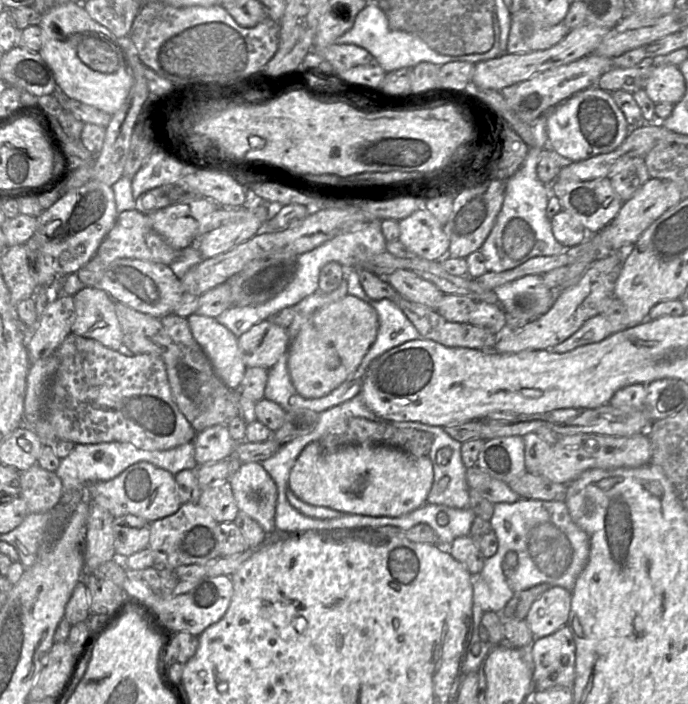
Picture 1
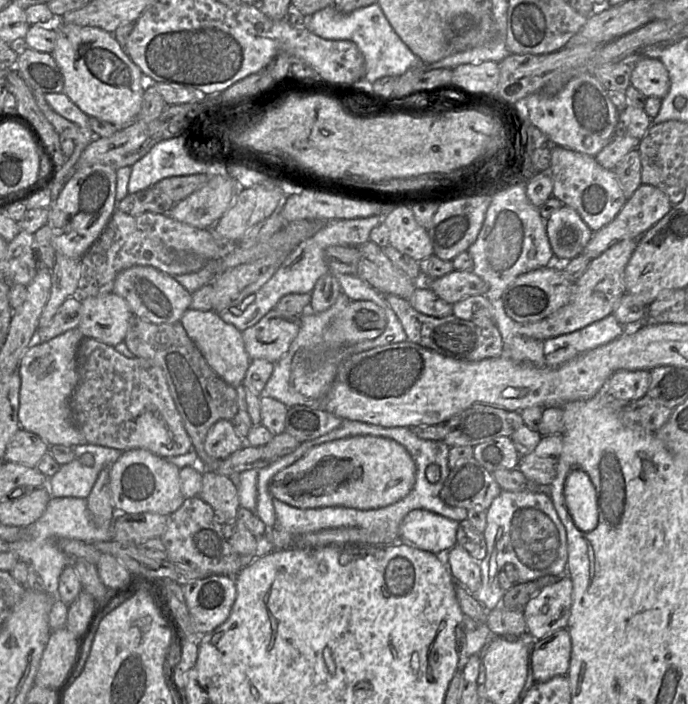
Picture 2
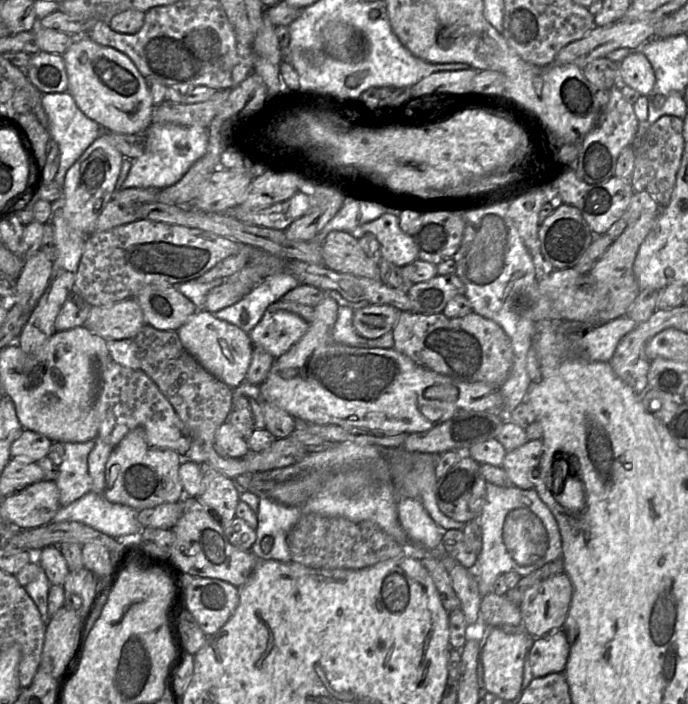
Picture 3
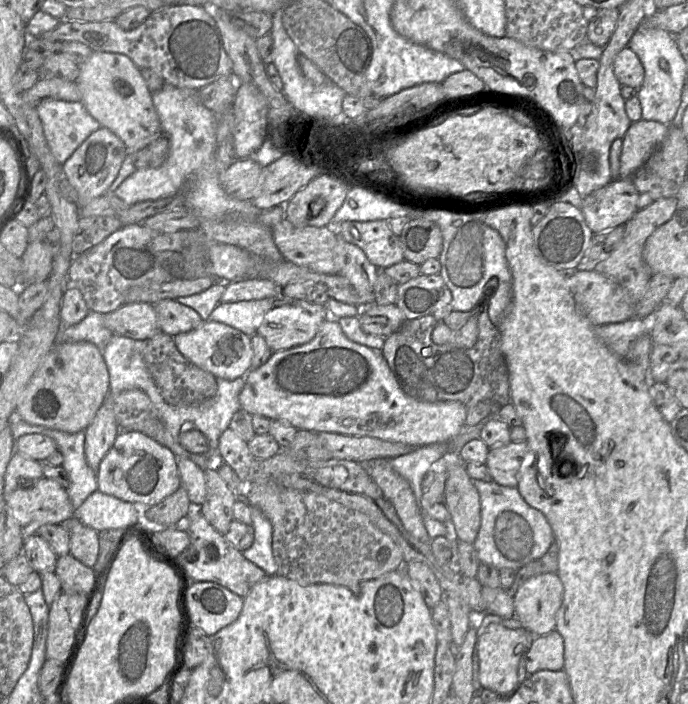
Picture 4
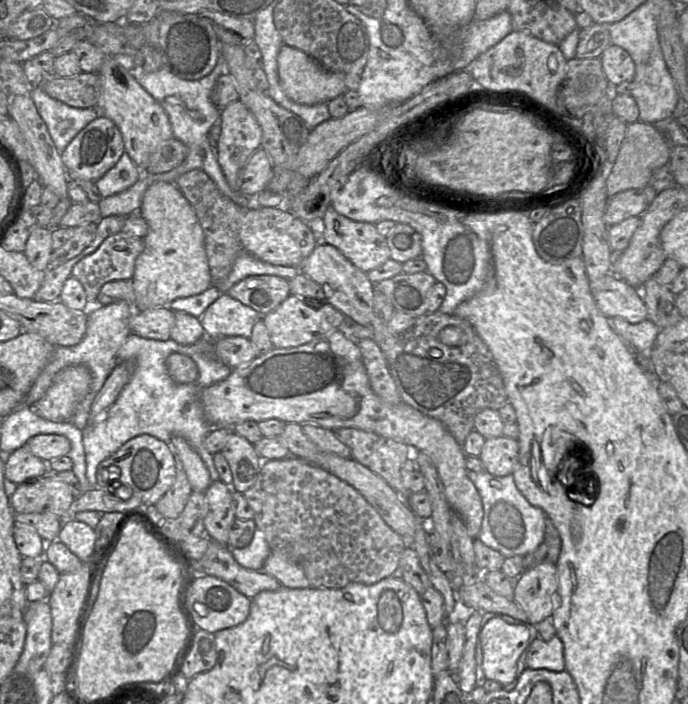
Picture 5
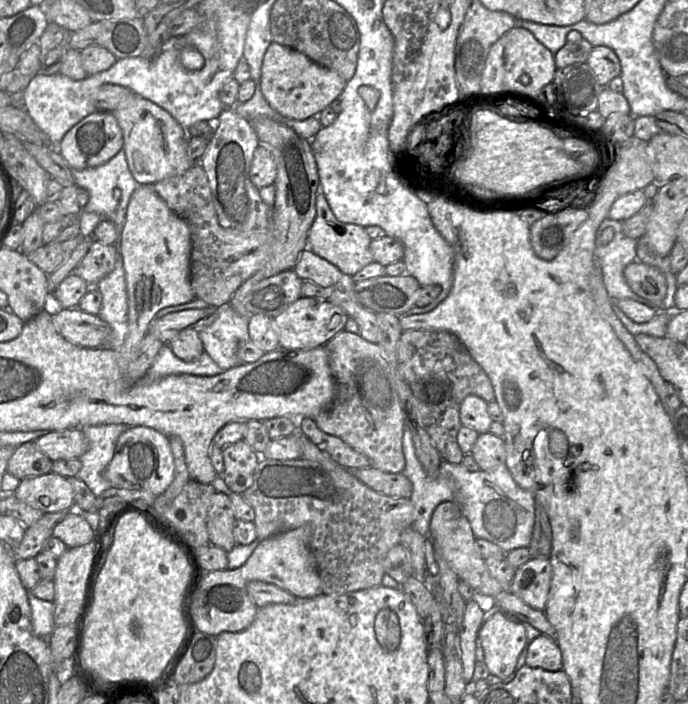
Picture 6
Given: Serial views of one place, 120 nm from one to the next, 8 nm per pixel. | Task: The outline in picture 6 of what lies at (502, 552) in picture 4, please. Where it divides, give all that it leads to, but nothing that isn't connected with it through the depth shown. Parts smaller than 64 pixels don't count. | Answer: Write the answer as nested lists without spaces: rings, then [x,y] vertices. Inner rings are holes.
[[[408,427],[403,433],[402,446],[405,456],[402,473],[413,486],[409,499],[415,509],[415,519],[411,525],[415,531],[427,538],[434,510],[439,504],[450,501],[457,504],[468,519],[475,538],[490,541],[505,553],[529,547],[535,522],[535,500],[531,492],[522,489],[514,481],[505,464],[492,471],[470,472],[462,463],[451,464],[442,460],[439,475],[432,478],[427,475],[416,456],[412,433]]]

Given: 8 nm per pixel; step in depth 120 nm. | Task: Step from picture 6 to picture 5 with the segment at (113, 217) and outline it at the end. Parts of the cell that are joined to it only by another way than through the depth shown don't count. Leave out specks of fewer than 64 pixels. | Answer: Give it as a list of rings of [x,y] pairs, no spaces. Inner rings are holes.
[[[124,151],[117,163],[94,184],[102,198],[106,198],[128,189],[138,181],[142,174],[143,172]]]

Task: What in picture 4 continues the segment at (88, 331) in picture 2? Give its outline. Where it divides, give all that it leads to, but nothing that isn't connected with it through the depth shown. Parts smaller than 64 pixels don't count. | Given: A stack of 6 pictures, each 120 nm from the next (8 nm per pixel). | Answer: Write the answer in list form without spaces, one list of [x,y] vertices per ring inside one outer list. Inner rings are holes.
[[[136,302],[121,305],[103,315],[103,324],[114,335],[149,340],[160,331],[153,304]]]

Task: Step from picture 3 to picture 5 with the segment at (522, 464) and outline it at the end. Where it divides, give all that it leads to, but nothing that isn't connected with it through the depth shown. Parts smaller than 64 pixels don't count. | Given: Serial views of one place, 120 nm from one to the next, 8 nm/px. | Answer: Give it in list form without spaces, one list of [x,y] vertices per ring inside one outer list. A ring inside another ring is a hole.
[[[500,436],[486,439],[479,459],[485,470],[493,476],[512,475],[519,453],[516,439]]]

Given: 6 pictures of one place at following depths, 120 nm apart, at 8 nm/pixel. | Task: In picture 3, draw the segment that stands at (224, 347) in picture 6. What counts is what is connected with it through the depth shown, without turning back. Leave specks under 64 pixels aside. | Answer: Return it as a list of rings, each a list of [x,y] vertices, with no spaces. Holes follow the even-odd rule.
[[[285,271],[277,272],[263,279],[235,304],[213,314],[249,334],[261,320],[267,307],[299,284],[294,276]]]

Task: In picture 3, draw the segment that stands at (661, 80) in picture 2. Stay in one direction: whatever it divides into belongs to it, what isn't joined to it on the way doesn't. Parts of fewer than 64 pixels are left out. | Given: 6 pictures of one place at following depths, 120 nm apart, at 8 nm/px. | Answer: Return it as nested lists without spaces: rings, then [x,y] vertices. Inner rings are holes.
[[[640,50],[632,51],[619,63],[619,84],[634,89],[641,96],[649,96],[655,81],[653,67]]]

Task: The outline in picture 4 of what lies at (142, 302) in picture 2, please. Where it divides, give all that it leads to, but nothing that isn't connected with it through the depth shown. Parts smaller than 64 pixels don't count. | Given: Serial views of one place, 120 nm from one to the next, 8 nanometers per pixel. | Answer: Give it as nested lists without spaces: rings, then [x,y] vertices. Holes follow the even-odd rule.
[[[165,299],[153,305],[160,331],[171,336],[197,329],[203,324],[201,316],[191,307],[175,299]]]

